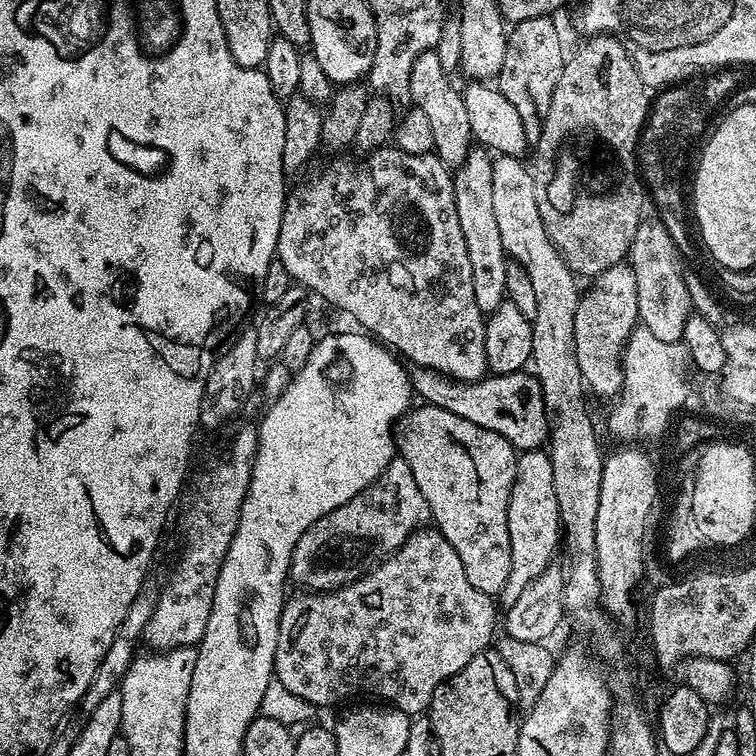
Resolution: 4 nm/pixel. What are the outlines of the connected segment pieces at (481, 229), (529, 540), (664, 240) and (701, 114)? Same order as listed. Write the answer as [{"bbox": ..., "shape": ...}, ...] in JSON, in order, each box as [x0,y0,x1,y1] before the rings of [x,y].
[{"bbox":[454,146,510,312],"shape":[[[472,146],[455,169],[454,206],[458,206],[458,226],[462,226],[462,238],[466,238],[466,255],[470,258],[470,278],[474,282],[474,302],[481,312],[493,312],[506,298],[506,270],[510,257],[502,246],[502,234],[494,214],[493,157],[483,147]]]},{"bbox":[498,450,562,610],"shape":[[[524,450],[517,455],[514,486],[506,510],[506,530],[510,530],[510,574],[506,586],[498,593],[498,604],[507,610],[522,598],[522,594],[548,567],[553,565],[556,552],[562,544],[560,507],[554,490],[552,457],[544,450]]]},{"bbox":[627,215,694,344],"shape":[[[659,215],[650,216],[641,219],[634,234],[632,248],[627,255],[638,286],[639,323],[646,330],[650,330],[650,334],[662,338],[662,342],[679,344],[684,339],[684,327],[688,317],[693,315],[694,309],[690,302],[690,294],[686,290],[682,268],[676,265],[678,253],[674,242]]]},{"bbox":[636,70,742,182],"shape":[[[716,70],[708,74],[700,74],[697,80],[685,78],[663,90],[655,93],[648,109],[648,120],[640,132],[640,141],[636,143],[636,163],[641,181],[652,178],[660,182],[662,178],[694,178],[696,162],[704,151],[705,143],[713,127],[712,115],[719,113],[725,107],[727,98],[732,92],[741,87],[742,80],[736,70]]]}]

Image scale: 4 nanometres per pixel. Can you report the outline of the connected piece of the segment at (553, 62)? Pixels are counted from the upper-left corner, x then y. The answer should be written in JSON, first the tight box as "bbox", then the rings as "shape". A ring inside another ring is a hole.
{"bbox":[498,16,566,142],"shape":[[[543,16],[526,18],[526,22],[514,25],[508,32],[506,58],[502,58],[498,77],[498,89],[518,110],[525,132],[532,142],[540,136],[546,110],[550,110],[554,86],[558,86],[558,74],[562,74],[562,66],[566,59],[564,44],[560,41],[560,32],[556,29],[554,21],[552,16]]]}

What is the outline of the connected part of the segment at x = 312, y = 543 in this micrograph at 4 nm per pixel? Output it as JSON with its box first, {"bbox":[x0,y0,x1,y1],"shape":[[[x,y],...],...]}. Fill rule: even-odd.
{"bbox":[288,458,431,592],"shape":[[[393,458],[386,466],[386,470],[373,484],[366,486],[350,502],[330,510],[318,522],[298,538],[298,546],[292,551],[292,565],[288,568],[291,583],[301,584],[301,589],[308,592],[331,592],[350,584],[353,580],[360,579],[365,572],[371,572],[373,567],[382,560],[387,560],[408,541],[413,532],[425,527],[431,521],[430,506],[426,498],[422,498],[422,490],[418,490],[418,482],[414,482],[414,470],[406,466],[406,462],[399,458]]]}

